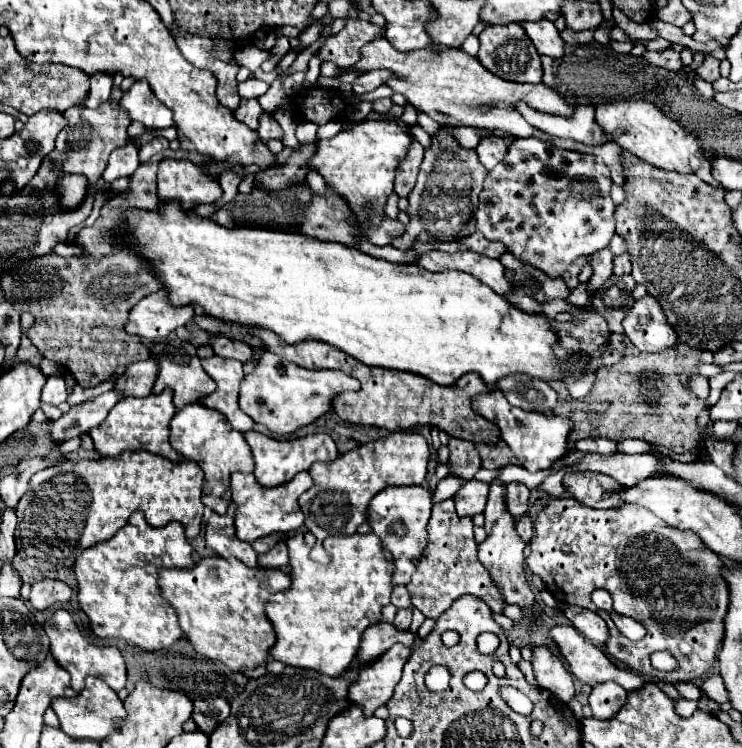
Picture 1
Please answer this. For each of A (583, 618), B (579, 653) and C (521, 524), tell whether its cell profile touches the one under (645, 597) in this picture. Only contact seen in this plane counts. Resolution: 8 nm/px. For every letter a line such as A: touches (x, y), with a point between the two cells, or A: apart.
A: touches (597, 615)
B: touches (623, 665)
C: touches (533, 530)

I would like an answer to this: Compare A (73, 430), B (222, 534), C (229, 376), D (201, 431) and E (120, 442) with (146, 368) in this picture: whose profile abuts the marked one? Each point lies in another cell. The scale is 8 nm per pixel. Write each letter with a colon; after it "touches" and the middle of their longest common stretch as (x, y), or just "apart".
A: touches (117, 392)
B: apart
C: apart
D: apart
E: touches (136, 396)

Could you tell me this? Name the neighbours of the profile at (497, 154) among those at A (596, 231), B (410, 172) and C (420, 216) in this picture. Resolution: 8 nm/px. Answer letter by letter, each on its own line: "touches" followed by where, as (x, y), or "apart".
A: touches (503, 158)
B: apart
C: touches (480, 161)

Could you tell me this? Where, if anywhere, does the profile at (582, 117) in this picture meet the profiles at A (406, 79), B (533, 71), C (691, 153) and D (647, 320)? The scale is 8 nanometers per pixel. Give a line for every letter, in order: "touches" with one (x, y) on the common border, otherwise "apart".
A: touches (555, 115)
B: apart
C: touches (600, 125)
D: apart

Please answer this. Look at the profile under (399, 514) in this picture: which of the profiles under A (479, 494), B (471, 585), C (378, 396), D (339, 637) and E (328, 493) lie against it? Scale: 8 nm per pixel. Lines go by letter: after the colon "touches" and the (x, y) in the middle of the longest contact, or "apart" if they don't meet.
A: apart
B: touches (425, 545)
C: apart
D: touches (389, 553)
E: touches (384, 489)

